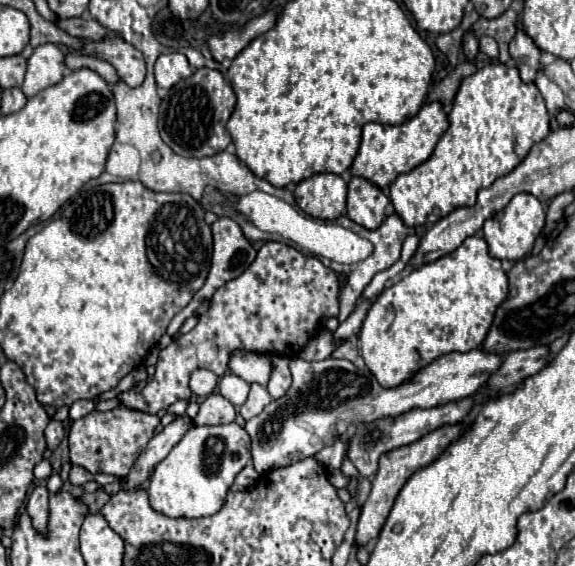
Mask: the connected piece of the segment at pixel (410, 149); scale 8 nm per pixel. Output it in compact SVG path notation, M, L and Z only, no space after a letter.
M439 101L425 103L421 111L401 123L401 125L383 125L383 123L367 123L363 127L363 139L359 153L351 165L351 175L359 175L375 183L377 187L389 185L399 173L407 173L419 163L427 161L433 153L433 147L441 139L441 135L447 131L449 119L447 113L443 111L443 105Z

